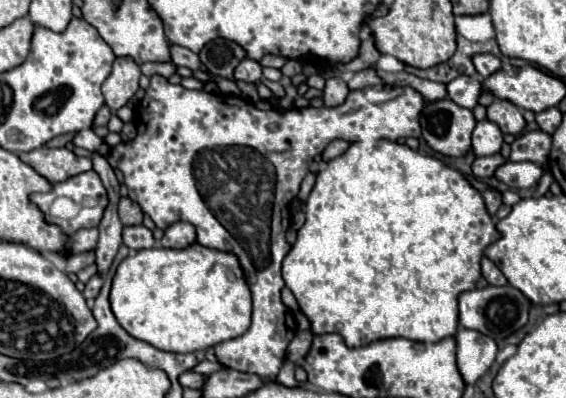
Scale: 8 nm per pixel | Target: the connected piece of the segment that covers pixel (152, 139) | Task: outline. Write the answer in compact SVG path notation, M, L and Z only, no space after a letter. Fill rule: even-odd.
M151 76L151 84L137 108L137 136L129 142L119 142L109 152L109 164L125 176L125 186L129 198L141 206L141 210L157 224L157 228L167 228L175 222L191 222L197 228L197 240L201 246L215 248L221 252L231 252L237 256L243 276L253 294L253 316L251 326L245 334L225 340L215 346L217 360L233 370L251 372L261 378L275 378L277 370L285 360L285 350L293 340L297 326L291 310L281 302L281 288L285 286L281 278L281 262L289 252L286 234L291 222L291 202L299 192L299 184L309 172L309 164L317 154L321 154L331 140L391 140L397 138L419 138L419 112L423 108L423 98L413 88L391 88L391 86L367 86L361 90L351 90L347 100L335 108L291 108L291 110L259 110L251 102L235 96L225 96L219 92L197 92L187 90L181 84L171 84L163 76ZM267 124L277 124L277 130L267 130ZM239 146L251 146L255 150L233 150Z

